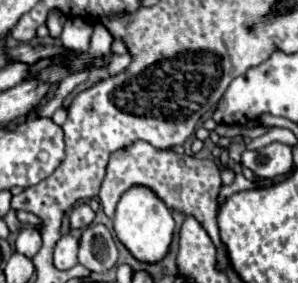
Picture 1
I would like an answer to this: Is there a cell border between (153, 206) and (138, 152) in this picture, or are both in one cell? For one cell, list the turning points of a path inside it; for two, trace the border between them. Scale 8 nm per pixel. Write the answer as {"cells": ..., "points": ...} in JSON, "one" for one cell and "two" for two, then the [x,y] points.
{"cells":"two","points":[[111,221],[115,216],[120,196],[135,185],[147,186],[149,189],[154,190],[172,209]]}

